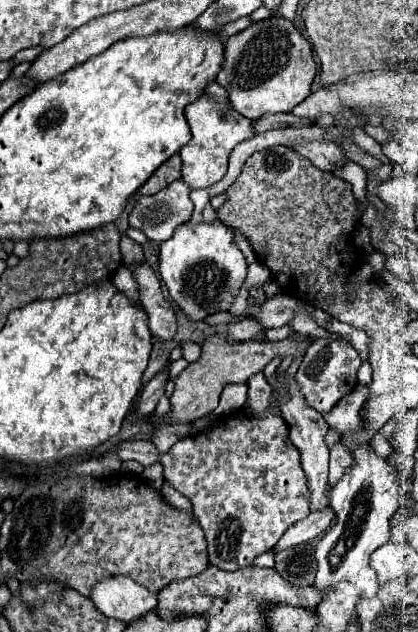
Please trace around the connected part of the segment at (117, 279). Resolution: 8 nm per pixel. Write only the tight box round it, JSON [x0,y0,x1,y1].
[112,265,138,299]

